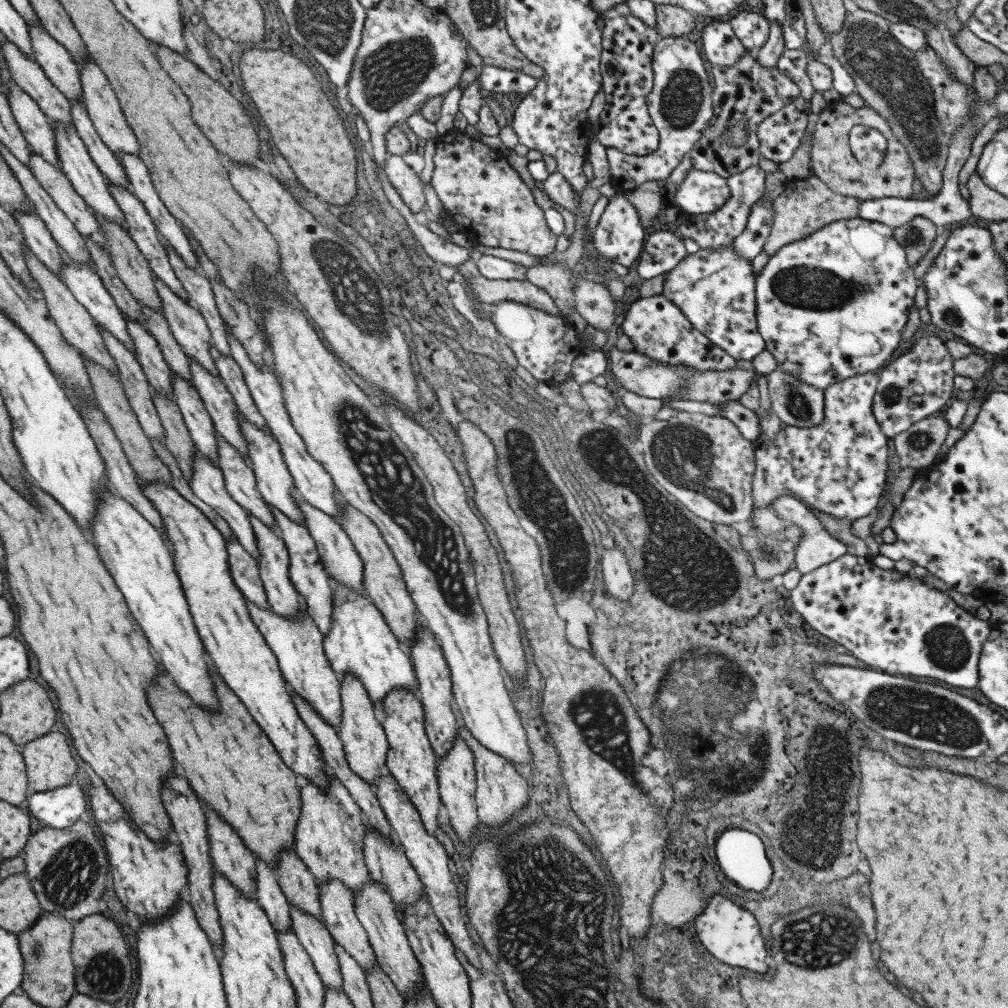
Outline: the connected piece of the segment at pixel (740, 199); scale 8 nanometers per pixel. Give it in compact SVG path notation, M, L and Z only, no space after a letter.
M752 166L746 168L744 172L730 176L726 182L730 187L731 197L726 201L720 210L710 214L692 214L687 213L684 222L678 226L674 231L683 239L692 238L695 240L701 249L723 249L732 244L733 240L742 234L746 226L752 205L763 196L766 186L766 173L760 166Z

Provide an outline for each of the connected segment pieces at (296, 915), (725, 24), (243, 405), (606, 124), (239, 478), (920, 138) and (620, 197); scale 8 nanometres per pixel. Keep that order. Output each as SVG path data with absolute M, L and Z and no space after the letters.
M292 903L289 905L293 933L299 938L300 944L310 956L312 964L324 983L324 990L328 990L328 987L344 990L343 978L334 950L336 942L325 927L325 923L301 911Z
M719 18L702 32L702 49L712 65L732 67L744 57L745 47L737 40L728 20Z
M213 344L210 345L209 351L216 365L218 375L224 381L226 388L232 393L238 412L250 422L271 433L265 418L258 412L255 402L252 400L238 363L232 357L222 354Z
M612 14L605 19L599 67L605 104L593 132L605 147L617 148L629 155L647 155L659 147L659 130L653 125L647 107L653 87L652 57L656 38L657 27L648 26L632 14L625 17Z
M216 437L218 447L218 466L223 472L226 490L240 506L247 509L262 524L278 531L274 515L267 502L258 492L255 472L239 455L236 448L230 446L225 438Z
M859 8L854 12L847 13L840 34L828 35L828 40L832 45L835 59L840 62L840 65L854 80L856 93L864 99L867 107L888 121L893 133L906 147L912 159L916 178L920 180L928 193L935 195L943 187L943 174L949 153L949 144L944 138L942 127L939 125L936 116L934 93L932 93L928 80L922 75L920 67L918 67L916 53L900 45L890 33L889 26L890 23L885 18Z
M617 191L609 200L596 224L592 246L610 262L616 262L629 268L643 249L645 228L642 226L639 210L634 208L625 193L626 191Z

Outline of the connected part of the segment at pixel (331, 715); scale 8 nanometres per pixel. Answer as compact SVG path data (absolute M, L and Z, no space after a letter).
M248 600L247 607L250 618L278 659L278 665L288 686L304 697L324 721L338 729L342 714L341 680L331 668L328 658L324 656L324 636L312 620L306 604L299 608L294 618L282 616L271 608L260 608Z

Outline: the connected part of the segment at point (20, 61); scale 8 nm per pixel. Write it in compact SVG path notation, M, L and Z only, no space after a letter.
M5 38L2 39L2 55L14 83L32 97L44 116L50 122L73 126L71 102L46 78L42 68Z

